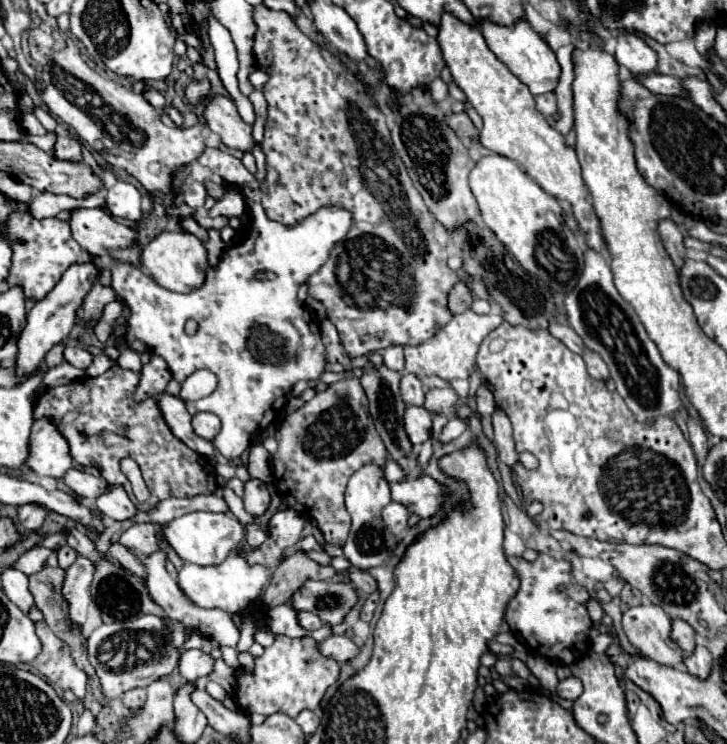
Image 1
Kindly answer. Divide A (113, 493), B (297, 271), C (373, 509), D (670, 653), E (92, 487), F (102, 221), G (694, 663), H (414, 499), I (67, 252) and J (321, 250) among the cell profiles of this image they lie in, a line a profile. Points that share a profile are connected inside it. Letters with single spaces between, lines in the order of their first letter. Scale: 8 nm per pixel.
A
B J
C
D
E
F
G
H
I

